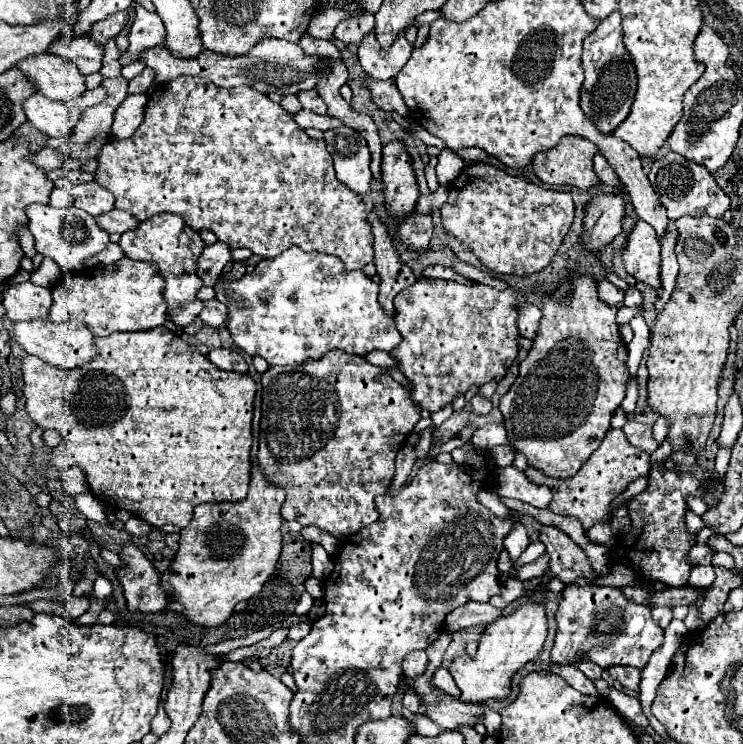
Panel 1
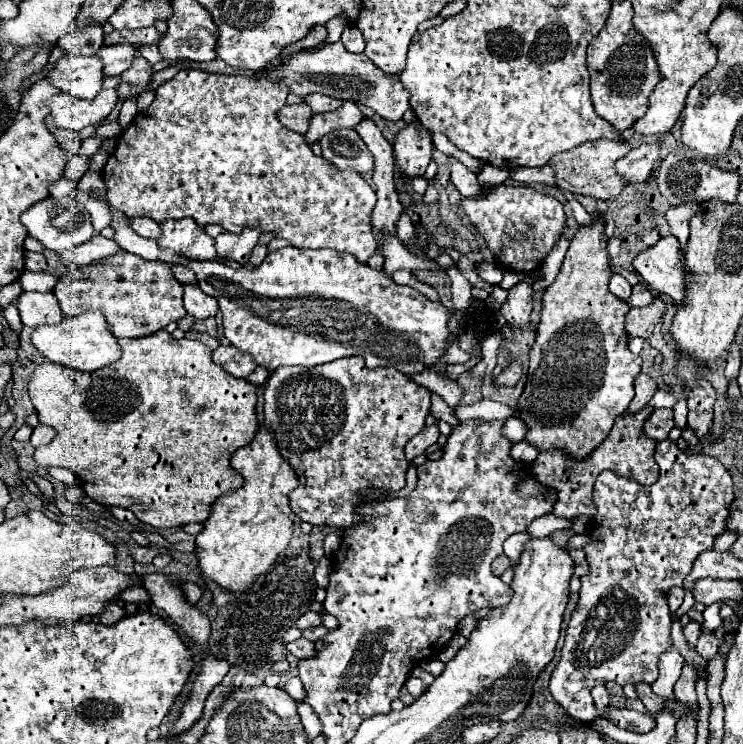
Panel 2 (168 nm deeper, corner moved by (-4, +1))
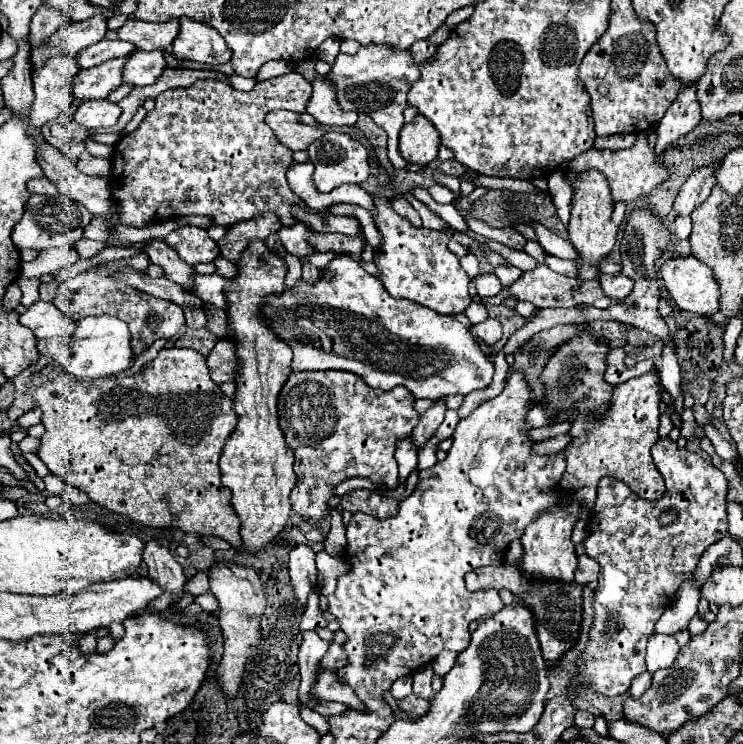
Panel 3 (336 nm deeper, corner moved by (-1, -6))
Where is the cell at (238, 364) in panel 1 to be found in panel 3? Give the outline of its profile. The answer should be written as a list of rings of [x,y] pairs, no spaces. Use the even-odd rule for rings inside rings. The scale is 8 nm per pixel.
[[[219,339],[219,343],[213,347],[213,351],[207,357],[207,365],[209,365],[209,375],[217,385],[233,381],[237,371],[237,355],[233,343],[229,339]]]

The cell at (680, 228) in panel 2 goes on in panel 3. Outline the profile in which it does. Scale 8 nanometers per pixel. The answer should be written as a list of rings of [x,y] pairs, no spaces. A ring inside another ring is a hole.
[[[721,159],[707,165],[707,167],[701,167],[701,169],[695,169],[687,181],[681,185],[681,191],[673,203],[673,209],[679,213],[679,215],[685,215],[685,213],[691,213],[701,201],[705,201],[711,193],[711,187],[715,185],[715,179],[713,179],[713,171],[721,165]]]

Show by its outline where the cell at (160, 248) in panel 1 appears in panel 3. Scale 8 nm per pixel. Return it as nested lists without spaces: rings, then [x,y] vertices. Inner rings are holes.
[[[193,225],[175,229],[165,237],[165,243],[169,243],[189,265],[211,263],[219,255],[219,245],[207,235],[207,231]]]

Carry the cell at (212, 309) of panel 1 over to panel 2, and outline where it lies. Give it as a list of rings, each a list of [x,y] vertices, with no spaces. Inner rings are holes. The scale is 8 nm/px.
[[[184,286],[184,308],[194,318],[210,318],[218,312],[216,298],[200,292],[196,286]]]

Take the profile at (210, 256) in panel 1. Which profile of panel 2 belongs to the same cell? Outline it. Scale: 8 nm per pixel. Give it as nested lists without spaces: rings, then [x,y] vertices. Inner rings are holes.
[[[244,228],[242,234],[228,234],[222,232],[220,236],[216,236],[216,250],[218,250],[218,258],[224,260],[234,260],[238,264],[246,264],[254,246],[258,244],[258,230],[250,230]]]

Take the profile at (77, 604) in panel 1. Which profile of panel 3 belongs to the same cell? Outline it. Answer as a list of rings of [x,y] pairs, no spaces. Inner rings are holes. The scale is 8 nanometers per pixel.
[[[89,632],[83,635],[79,648],[85,655],[93,653],[97,647],[97,637],[93,632]]]

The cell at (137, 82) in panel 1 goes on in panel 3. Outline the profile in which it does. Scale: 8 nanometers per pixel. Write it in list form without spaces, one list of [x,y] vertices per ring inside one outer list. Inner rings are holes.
[[[181,17],[181,31],[173,41],[173,55],[181,61],[221,65],[231,59],[229,45],[207,23]]]

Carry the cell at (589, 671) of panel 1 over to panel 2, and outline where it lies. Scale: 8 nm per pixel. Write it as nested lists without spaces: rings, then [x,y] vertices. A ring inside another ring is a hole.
[[[598,684],[598,686],[592,690],[592,698],[594,698],[594,704],[596,704],[596,708],[598,708],[598,716],[604,718],[604,714],[606,714],[604,706],[608,706],[608,702],[610,702],[610,694],[608,694],[606,684]]]

